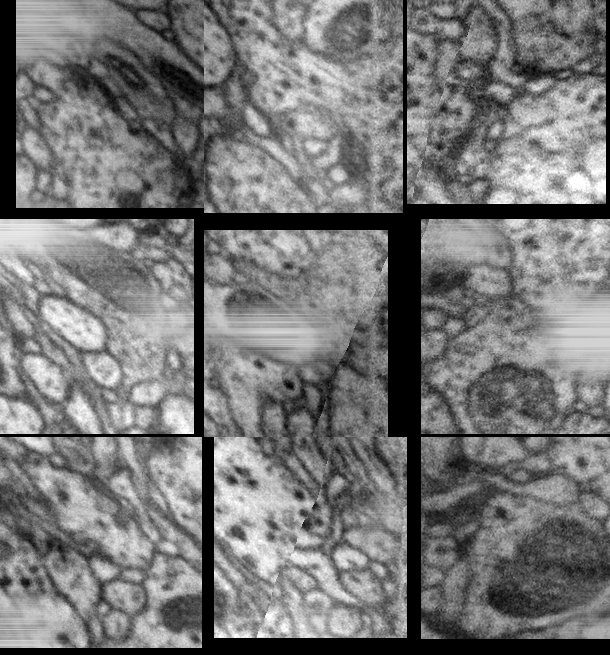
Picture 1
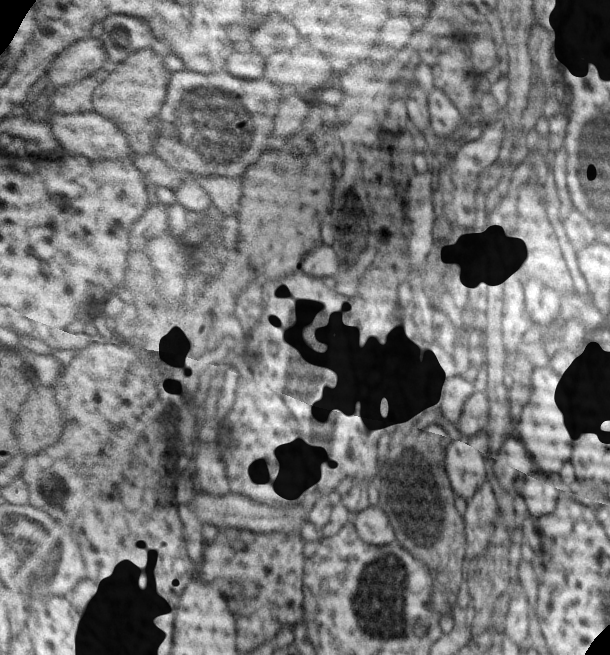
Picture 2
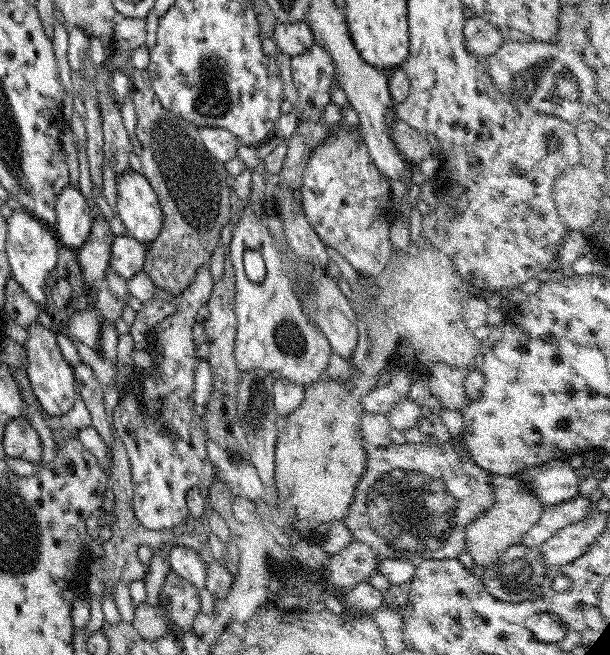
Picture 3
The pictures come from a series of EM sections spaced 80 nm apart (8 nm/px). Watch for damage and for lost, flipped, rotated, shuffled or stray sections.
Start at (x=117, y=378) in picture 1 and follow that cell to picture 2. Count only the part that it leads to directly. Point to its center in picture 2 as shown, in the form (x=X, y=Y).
(x=473, y=418)

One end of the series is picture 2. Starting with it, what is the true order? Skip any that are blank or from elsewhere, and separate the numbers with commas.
2, 3, 1

